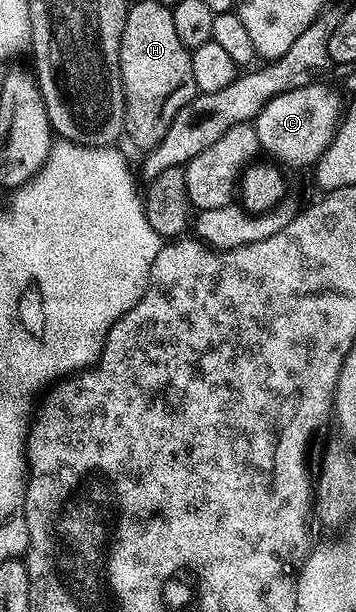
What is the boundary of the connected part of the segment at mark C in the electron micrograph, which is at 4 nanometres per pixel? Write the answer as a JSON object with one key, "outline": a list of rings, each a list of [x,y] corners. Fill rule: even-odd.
{"outline":[[[312,81],[304,87],[289,89],[273,97],[273,101],[269,101],[269,105],[265,105],[265,109],[261,109],[261,113],[253,120],[260,148],[273,155],[271,157],[280,164],[288,163],[291,167],[314,168],[325,153],[325,149],[333,141],[335,130],[339,127],[340,92],[336,91],[326,87],[323,81]]]}

